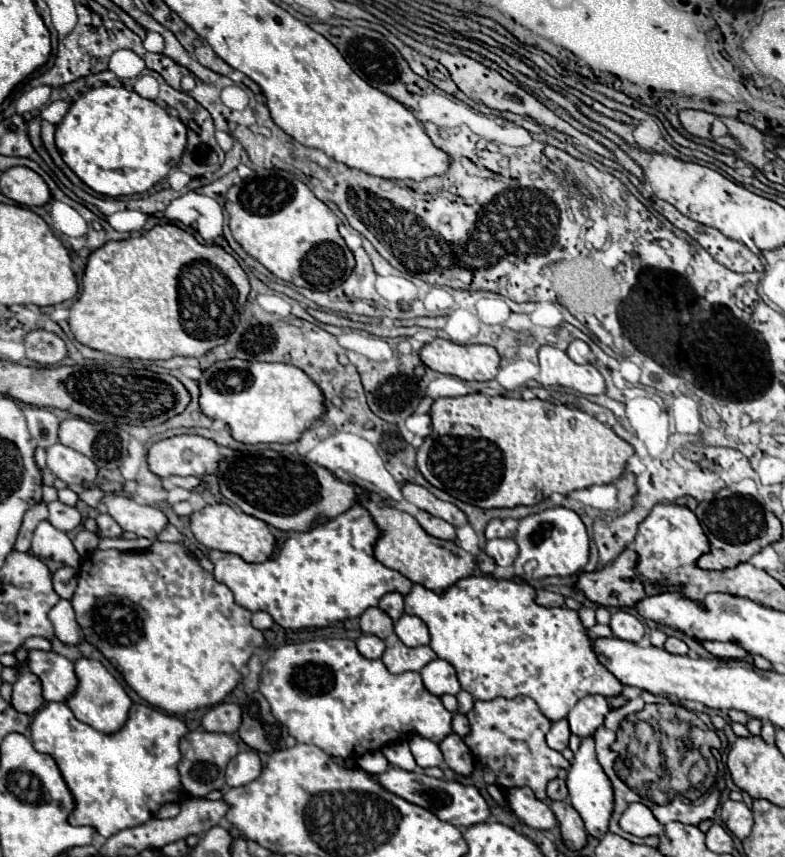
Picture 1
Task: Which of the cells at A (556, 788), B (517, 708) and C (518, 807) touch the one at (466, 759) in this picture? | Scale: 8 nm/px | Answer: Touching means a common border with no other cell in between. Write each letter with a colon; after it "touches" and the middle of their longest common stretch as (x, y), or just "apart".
A: apart
B: touches (470, 750)
C: apart

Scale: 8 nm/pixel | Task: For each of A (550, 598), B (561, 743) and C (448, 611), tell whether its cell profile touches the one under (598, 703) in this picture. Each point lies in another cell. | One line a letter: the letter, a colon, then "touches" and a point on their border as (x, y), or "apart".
A: apart
B: touches (568, 725)
C: touches (583, 697)

